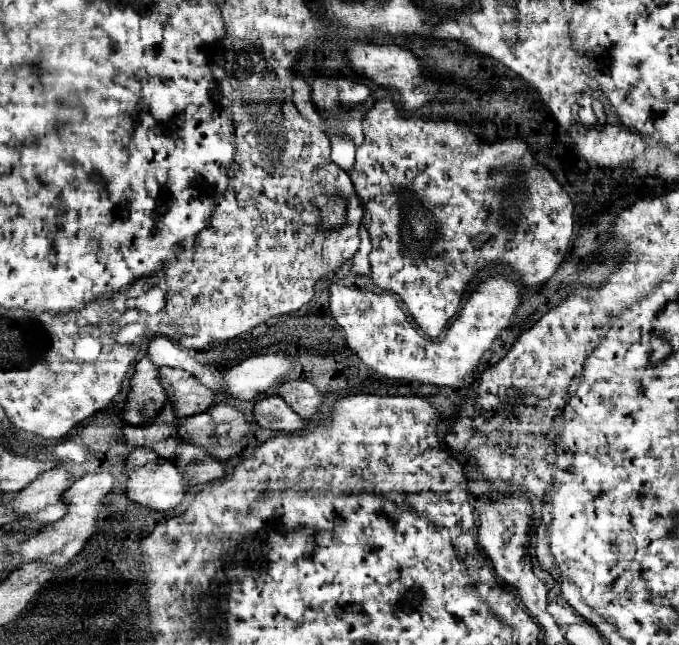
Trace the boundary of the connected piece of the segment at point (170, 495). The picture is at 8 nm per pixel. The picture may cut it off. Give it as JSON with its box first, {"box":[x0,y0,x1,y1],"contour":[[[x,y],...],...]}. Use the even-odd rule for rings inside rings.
{"box":[127,448,189,510],"contour":[[[133,448],[127,458],[127,470],[129,470],[129,482],[127,482],[127,496],[131,502],[139,506],[147,506],[151,510],[173,510],[181,504],[185,494],[189,492],[189,484],[179,470],[175,460],[165,460],[157,456],[149,448]]]}

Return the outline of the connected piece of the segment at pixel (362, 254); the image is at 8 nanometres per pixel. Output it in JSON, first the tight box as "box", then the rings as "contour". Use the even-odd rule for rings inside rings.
{"box":[353,248,371,276],"contour":[[[359,248],[353,256],[353,272],[359,276],[367,276],[369,274],[369,254],[371,248]]]}

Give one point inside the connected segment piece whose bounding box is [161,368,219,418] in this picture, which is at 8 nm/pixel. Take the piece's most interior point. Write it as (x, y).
(187, 392)

